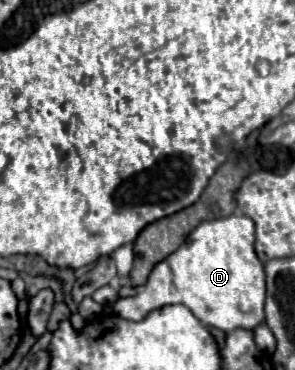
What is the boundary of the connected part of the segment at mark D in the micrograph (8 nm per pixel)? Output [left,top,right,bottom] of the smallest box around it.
[114,214,264,332]

